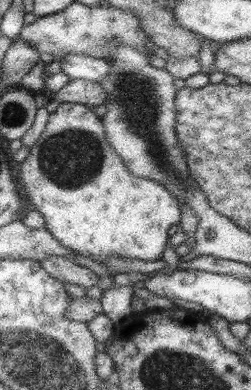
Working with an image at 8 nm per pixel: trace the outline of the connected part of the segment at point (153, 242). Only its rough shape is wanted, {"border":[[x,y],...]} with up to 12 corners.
{"border":[[60,102],[19,183],[92,260],[162,259],[177,200]]}

